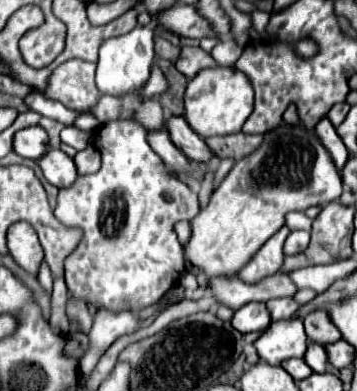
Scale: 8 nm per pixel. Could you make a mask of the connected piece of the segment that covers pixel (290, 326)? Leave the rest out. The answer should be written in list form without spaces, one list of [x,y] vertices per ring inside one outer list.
[[[275,321],[271,323],[263,335],[255,341],[257,353],[271,365],[281,365],[281,361],[291,357],[303,357],[307,349],[307,335],[303,329],[303,321]]]

